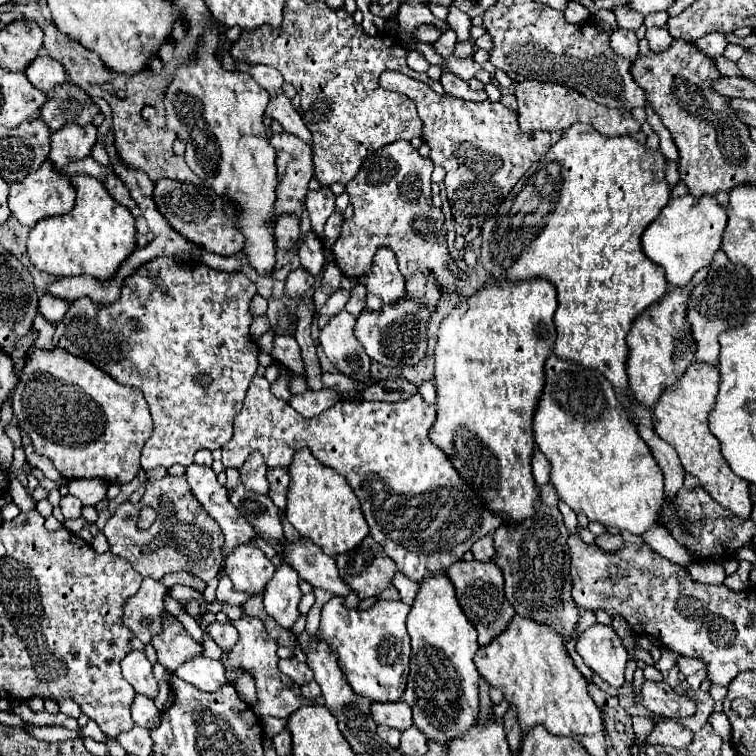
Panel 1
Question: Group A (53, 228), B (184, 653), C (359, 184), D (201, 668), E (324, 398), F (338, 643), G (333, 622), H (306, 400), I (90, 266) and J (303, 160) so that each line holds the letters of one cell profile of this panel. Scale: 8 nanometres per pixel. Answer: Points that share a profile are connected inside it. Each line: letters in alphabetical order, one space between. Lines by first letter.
A I
B
C
D
E H
F G
J

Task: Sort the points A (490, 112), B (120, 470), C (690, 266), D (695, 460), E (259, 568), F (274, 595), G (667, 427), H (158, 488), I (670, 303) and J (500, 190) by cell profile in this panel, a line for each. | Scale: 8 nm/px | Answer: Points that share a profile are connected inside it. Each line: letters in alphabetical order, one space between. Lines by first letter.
A J
B
C
D G
E
F
H
I

